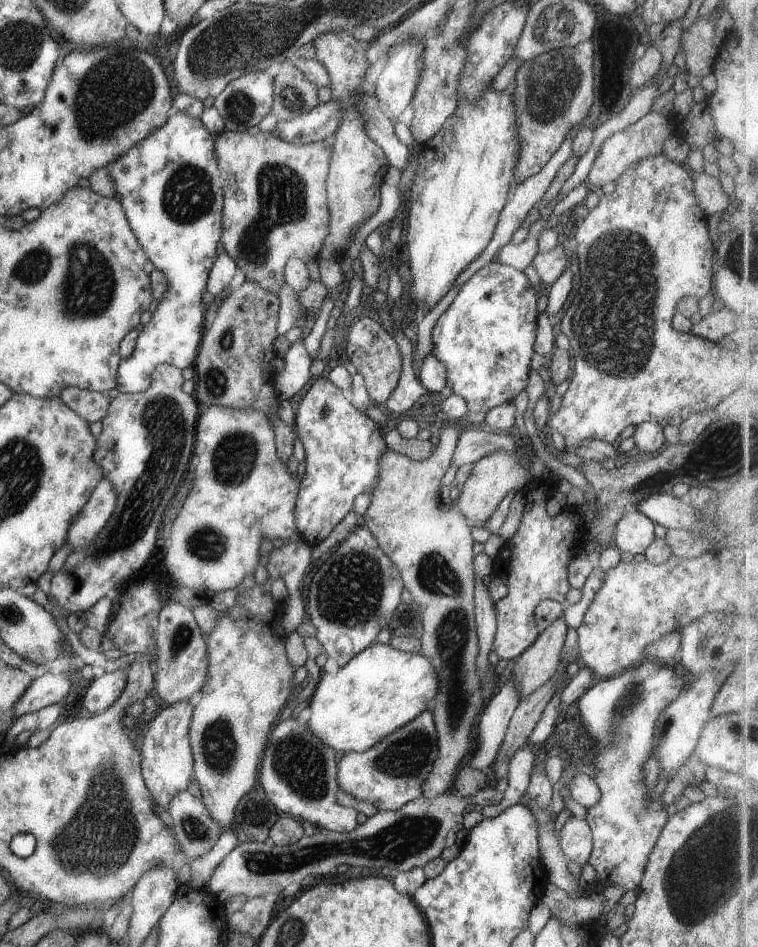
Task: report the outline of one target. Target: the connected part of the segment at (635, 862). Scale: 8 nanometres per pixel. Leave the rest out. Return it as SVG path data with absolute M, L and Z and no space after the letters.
M647 657L639 666L630 668L614 677L597 679L579 700L578 712L586 726L586 732L594 740L593 765L596 767L596 778L601 793L600 802L592 806L586 814L586 822L592 832L593 850L587 864L592 865L598 876L602 876L604 884L621 884L626 891L637 891L643 876L643 869L648 863L648 856L654 849L664 824L668 821L666 809L660 798L650 798L649 789L644 784L644 763L649 760L654 730L658 716L672 700L678 698L684 691L686 684L685 674L669 661Z

